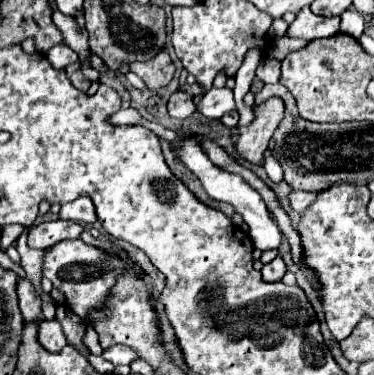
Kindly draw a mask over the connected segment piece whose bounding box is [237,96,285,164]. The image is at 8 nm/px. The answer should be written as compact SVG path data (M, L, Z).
M277 96L265 100L265 104L253 106L255 118L247 126L237 126L239 128L239 138L237 138L237 152L245 160L253 164L263 164L263 152L267 150L267 144L277 130L277 124L281 122L281 116L285 112L285 104L277 100Z

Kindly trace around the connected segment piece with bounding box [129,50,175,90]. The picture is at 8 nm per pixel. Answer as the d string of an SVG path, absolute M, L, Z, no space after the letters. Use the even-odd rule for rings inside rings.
M161 50L153 60L129 64L129 70L135 72L147 84L149 90L155 90L155 88L167 86L171 82L175 66L173 66L169 54L165 50Z

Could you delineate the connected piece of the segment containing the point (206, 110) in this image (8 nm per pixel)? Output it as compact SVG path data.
M227 86L225 88L211 88L209 92L205 92L205 96L197 104L197 108L207 118L221 118L223 114L235 110L233 90Z

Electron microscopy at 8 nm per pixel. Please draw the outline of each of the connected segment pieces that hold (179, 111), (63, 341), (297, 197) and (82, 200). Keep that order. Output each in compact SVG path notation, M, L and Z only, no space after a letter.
M173 92L167 102L167 110L175 118L189 118L195 112L193 96L187 92Z
M43 320L39 324L39 342L49 352L59 352L63 346L67 346L67 338L63 334L63 328L57 320Z
M295 190L291 196L291 206L297 210L297 212L305 212L309 208L309 204L313 204L313 200L317 200L317 192L301 192L301 190Z
M79 196L77 200L61 206L59 220L73 220L73 222L89 222L89 220L93 222L93 220L97 220L95 206L93 206L91 198Z

